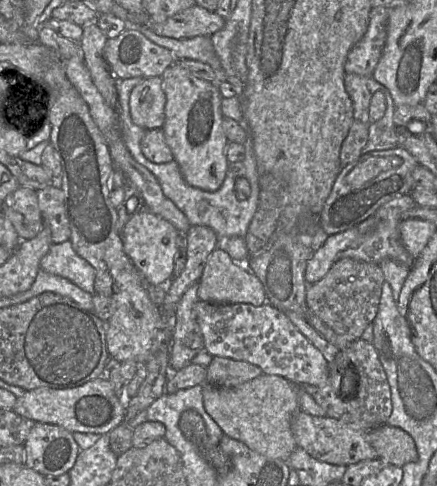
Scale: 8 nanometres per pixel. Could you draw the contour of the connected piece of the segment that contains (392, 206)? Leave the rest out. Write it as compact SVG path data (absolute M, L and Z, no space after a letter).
M409 194L396 197L376 210L374 216L377 219L377 225L372 231L362 233L357 226L353 226L345 231L329 235L323 244L313 252L307 262L305 269L306 283L312 284L319 281L336 261L343 258L376 264L380 264L385 259L390 259L411 267L415 259L409 254L401 241L399 224L403 220L403 214L414 206L416 204Z

